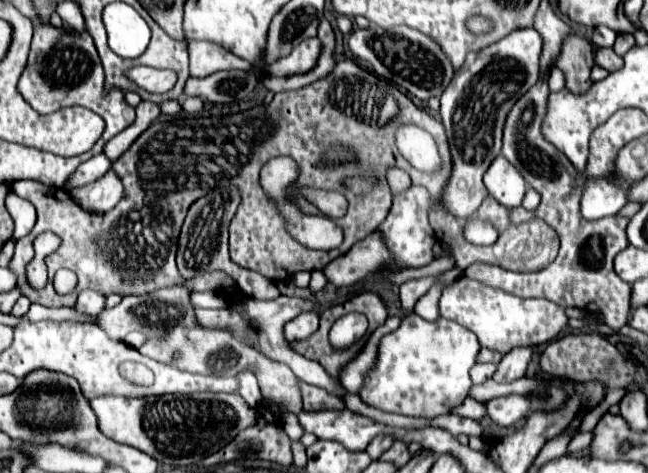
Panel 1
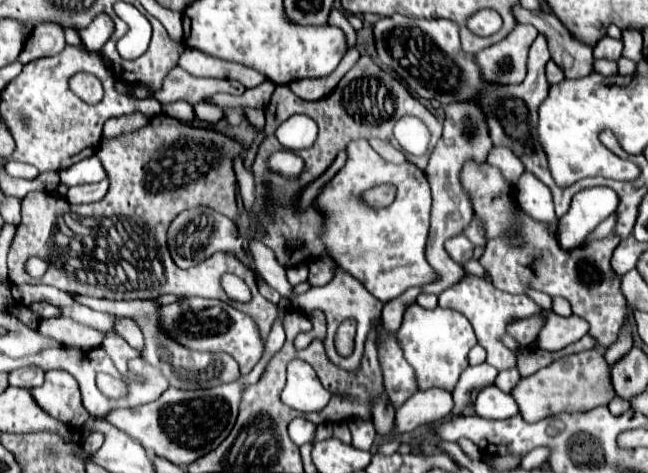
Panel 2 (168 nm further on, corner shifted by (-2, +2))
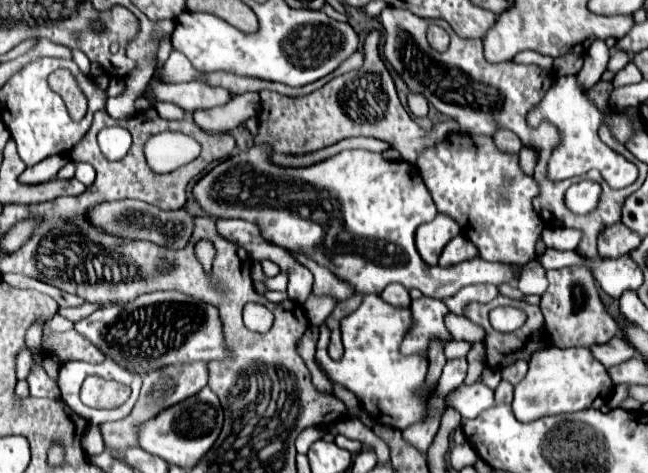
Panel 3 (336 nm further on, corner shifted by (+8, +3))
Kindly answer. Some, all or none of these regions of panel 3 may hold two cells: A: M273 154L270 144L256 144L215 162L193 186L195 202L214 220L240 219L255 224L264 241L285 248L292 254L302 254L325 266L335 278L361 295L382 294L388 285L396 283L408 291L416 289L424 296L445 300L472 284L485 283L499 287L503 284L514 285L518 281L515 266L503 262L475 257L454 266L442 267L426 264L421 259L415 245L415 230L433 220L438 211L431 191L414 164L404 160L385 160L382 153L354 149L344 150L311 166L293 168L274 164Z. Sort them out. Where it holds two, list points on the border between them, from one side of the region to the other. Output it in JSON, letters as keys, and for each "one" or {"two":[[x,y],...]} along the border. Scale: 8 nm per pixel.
{"A":"one"}

